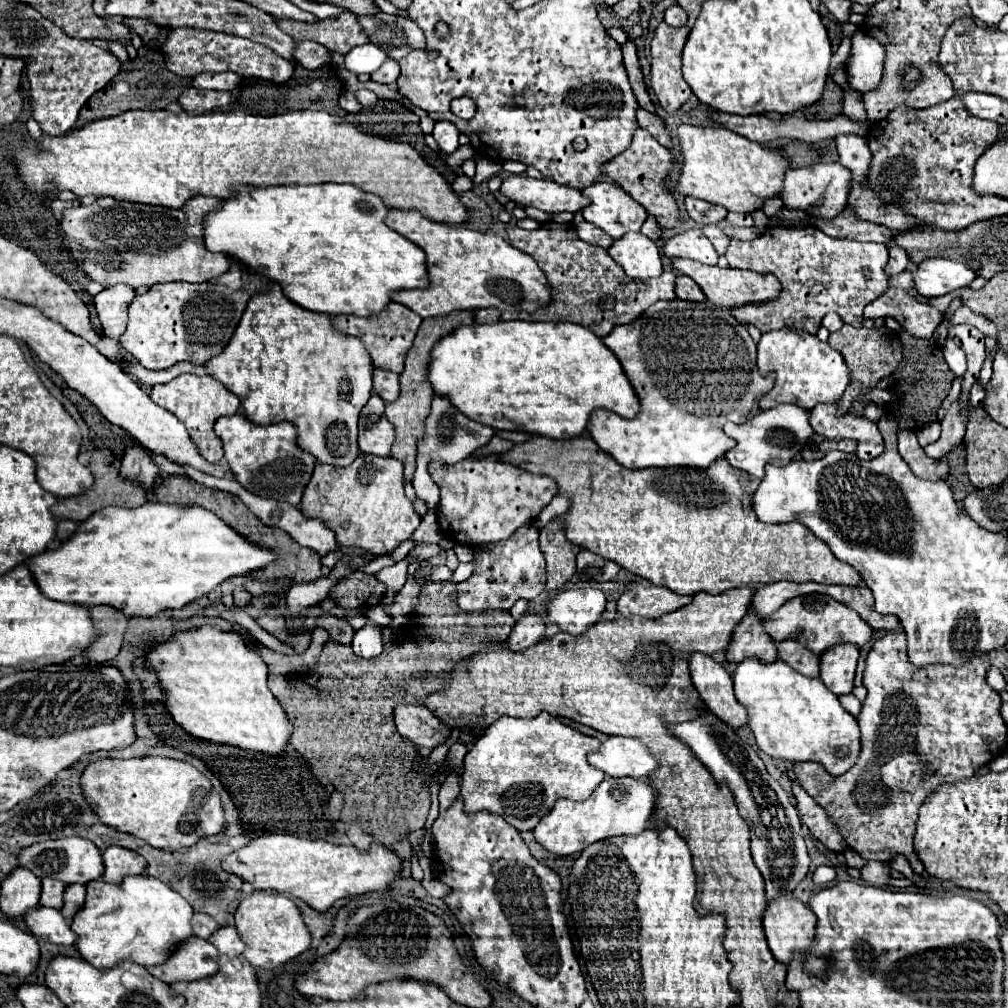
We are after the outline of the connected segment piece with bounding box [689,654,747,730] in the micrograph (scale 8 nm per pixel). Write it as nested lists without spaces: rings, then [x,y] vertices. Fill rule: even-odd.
[[[691,654],[689,668],[691,682],[705,706],[735,730],[747,726],[745,708],[733,694],[733,680],[727,670],[705,654]]]

